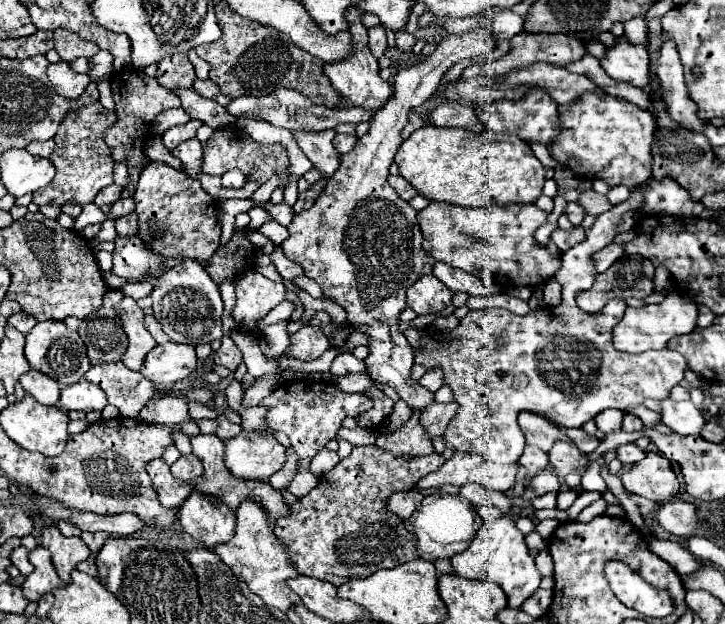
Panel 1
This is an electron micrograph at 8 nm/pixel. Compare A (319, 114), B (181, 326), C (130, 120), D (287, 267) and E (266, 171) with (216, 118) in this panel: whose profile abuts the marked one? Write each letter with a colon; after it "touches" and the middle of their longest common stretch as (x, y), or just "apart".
A: touches (228, 113)
B: apart
C: touches (178, 96)
D: apart
E: touches (224, 128)

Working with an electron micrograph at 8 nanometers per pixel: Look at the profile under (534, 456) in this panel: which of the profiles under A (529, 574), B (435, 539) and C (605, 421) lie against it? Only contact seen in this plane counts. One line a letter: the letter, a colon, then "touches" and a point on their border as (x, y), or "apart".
A: apart
B: apart
C: apart

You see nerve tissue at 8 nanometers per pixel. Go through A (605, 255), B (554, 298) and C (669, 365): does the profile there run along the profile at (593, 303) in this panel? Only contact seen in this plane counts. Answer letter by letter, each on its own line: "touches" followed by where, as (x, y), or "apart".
A: touches (610, 266)
B: apart
C: touches (589, 288)

